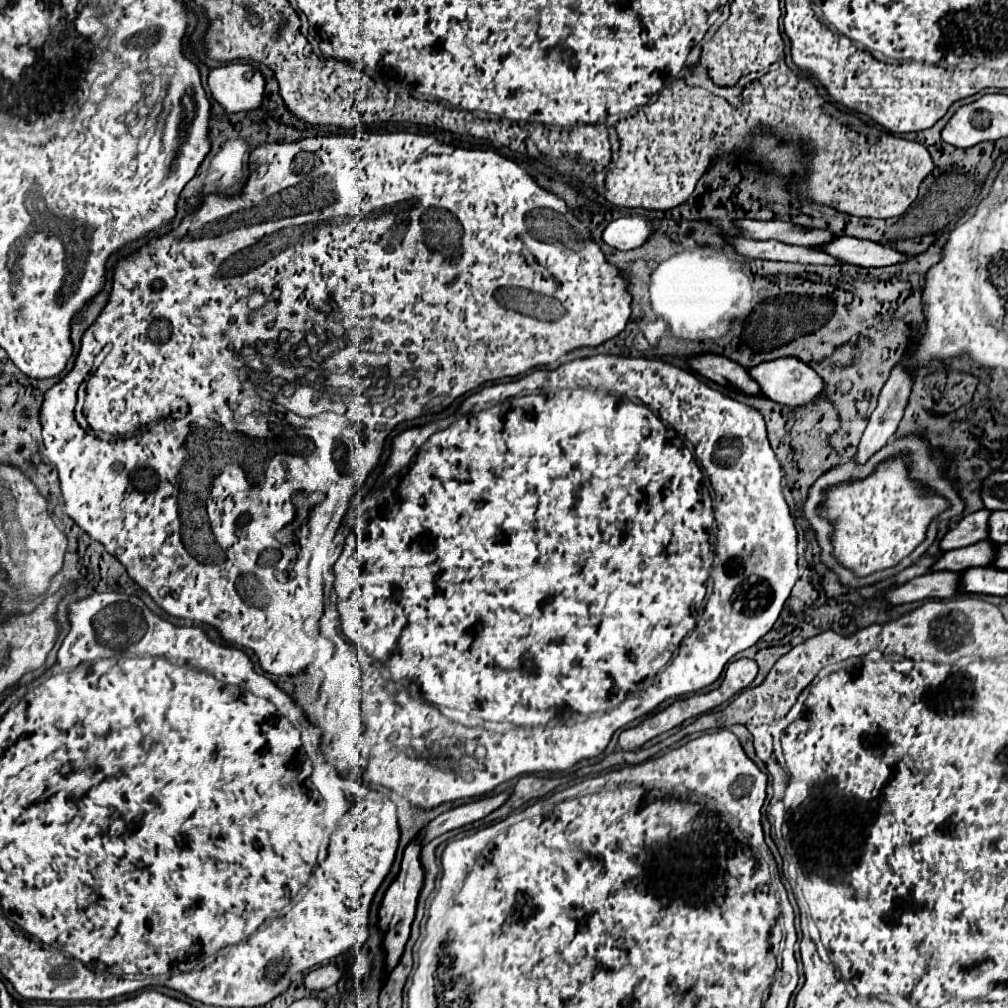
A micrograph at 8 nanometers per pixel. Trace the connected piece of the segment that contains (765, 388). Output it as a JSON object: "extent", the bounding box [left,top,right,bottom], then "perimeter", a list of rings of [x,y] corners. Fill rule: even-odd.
{"extent":[748,358,826,408],"perimeter":[[[780,358],[780,360],[772,360],[772,362],[762,362],[754,368],[750,368],[748,372],[760,384],[762,394],[778,404],[796,408],[796,406],[814,404],[820,398],[824,398],[824,390],[826,390],[824,380],[808,364],[800,362],[798,358]]]}

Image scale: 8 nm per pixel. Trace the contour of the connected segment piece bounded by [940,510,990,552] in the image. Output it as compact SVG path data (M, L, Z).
M978 510L964 516L954 528L950 528L940 540L940 550L948 552L954 548L964 548L988 538L988 510Z

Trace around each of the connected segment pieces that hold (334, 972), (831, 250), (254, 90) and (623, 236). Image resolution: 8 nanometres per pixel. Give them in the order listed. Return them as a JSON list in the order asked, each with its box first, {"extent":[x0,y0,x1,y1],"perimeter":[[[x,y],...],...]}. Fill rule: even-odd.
[{"extent":[304,964,344,990],"perimeter":[[[324,964],[324,966],[320,966],[318,970],[310,972],[310,974],[304,978],[304,984],[306,984],[306,988],[326,990],[326,988],[336,986],[338,980],[342,978],[342,974],[344,974],[344,968],[340,968],[338,964]]]},{"extent":[822,236,910,268],"perimeter":[[[838,236],[830,244],[826,244],[822,250],[842,262],[856,264],[856,266],[874,266],[874,268],[900,264],[910,258],[908,254],[898,252],[896,248],[878,244],[872,240],[850,238],[850,236]]]},{"extent":[208,64,264,112],"perimeter":[[[226,64],[210,70],[208,86],[214,100],[226,112],[254,110],[262,102],[264,76],[250,64]]]},{"extent":[602,214,654,250],"perimeter":[[[634,214],[610,222],[602,238],[608,246],[616,250],[634,250],[642,246],[652,236],[652,232],[654,232],[654,224],[646,216]]]}]

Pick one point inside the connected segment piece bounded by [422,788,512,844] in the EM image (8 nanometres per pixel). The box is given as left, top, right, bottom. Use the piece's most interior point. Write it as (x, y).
(467, 813)

